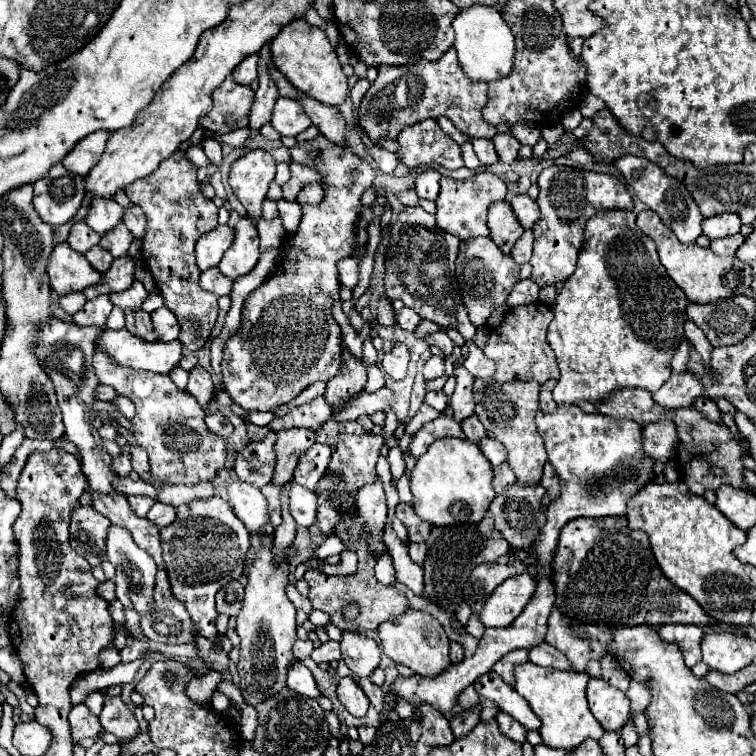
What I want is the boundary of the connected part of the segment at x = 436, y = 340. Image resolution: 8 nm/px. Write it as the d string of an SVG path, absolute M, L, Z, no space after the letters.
M440 330L440 332L436 332L436 334L430 334L430 336L426 336L424 340L426 340L428 344L438 346L444 354L452 354L452 350L454 350L454 342L446 336L444 330Z

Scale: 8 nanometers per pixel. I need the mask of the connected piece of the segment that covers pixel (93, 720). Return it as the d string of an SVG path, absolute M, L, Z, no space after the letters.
M86 704L72 706L68 720L70 720L70 728L72 728L74 742L80 742L84 738L94 738L102 730L98 718L88 710Z

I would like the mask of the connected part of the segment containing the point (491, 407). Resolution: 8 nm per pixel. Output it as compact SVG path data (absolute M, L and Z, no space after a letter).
M536 381L488 384L474 394L476 416L484 424L490 438L504 444L508 452L508 464L514 470L518 482L536 486L542 478L542 466L548 460L544 452L542 436L536 430L534 416L539 410L540 384Z

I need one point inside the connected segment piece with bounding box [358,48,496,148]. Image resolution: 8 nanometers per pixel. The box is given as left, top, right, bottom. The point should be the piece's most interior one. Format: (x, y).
(400, 96)

